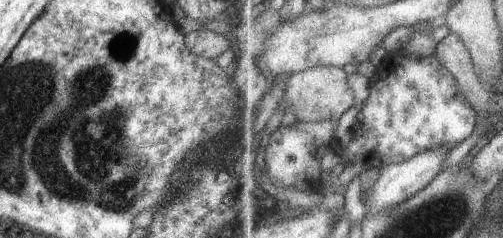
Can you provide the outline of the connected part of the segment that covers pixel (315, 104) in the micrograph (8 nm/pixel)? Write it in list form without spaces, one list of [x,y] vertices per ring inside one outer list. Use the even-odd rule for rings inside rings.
[[[344,67],[310,68],[303,72],[296,72],[287,80],[289,82],[287,99],[294,106],[296,117],[300,120],[307,122],[336,121],[357,103],[357,93],[351,84],[351,75],[348,75]]]

